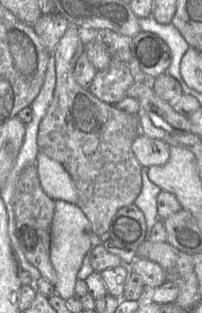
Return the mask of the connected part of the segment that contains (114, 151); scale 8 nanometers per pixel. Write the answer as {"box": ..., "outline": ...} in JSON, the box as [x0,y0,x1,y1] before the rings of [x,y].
{"box":[37,23,142,236],"outline":[[[69,23],[65,34],[51,53],[55,57],[56,86],[52,102],[39,125],[37,145],[40,153],[61,163],[69,173],[77,192],[77,205],[90,221],[91,230],[100,236],[108,232],[115,213],[121,207],[134,203],[139,195],[142,187],[142,165],[131,147],[137,136],[136,130],[127,129],[127,122],[132,114],[127,114],[114,105],[101,101],[88,88],[80,86],[74,78],[76,62],[84,52],[84,44],[78,30],[78,26]]]}

